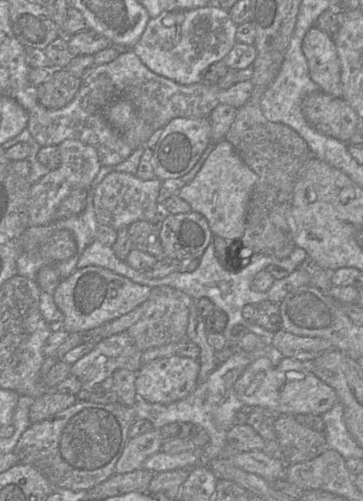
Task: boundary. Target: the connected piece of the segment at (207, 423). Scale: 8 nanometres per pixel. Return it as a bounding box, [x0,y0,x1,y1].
[134,352,265,462]

